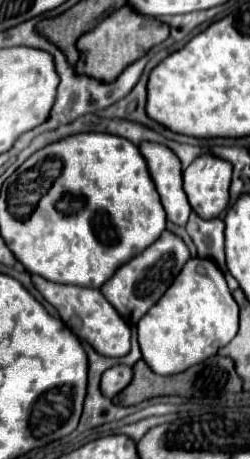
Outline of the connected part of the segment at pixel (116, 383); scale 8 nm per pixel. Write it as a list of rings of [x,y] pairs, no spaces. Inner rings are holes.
[[[117,365],[109,371],[105,371],[105,375],[101,377],[101,393],[109,399],[115,397],[119,391],[123,391],[129,385],[131,377],[133,377],[133,373],[131,373],[131,367],[127,367],[127,365]]]

